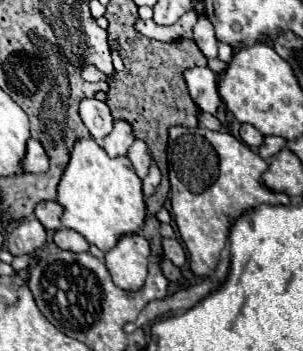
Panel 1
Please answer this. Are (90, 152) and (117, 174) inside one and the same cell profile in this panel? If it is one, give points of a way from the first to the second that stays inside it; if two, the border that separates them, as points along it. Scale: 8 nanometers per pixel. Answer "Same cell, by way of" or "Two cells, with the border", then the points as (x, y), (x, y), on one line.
Same cell, by way of (97, 155), (109, 173)

